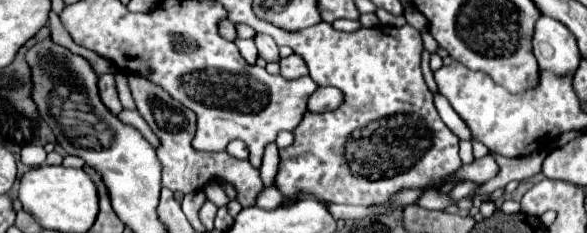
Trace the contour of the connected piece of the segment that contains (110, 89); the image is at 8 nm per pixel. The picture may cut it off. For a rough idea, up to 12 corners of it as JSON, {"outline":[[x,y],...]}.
{"outline":[[113,75],[99,77],[99,95],[103,105],[119,115],[117,97]]}

